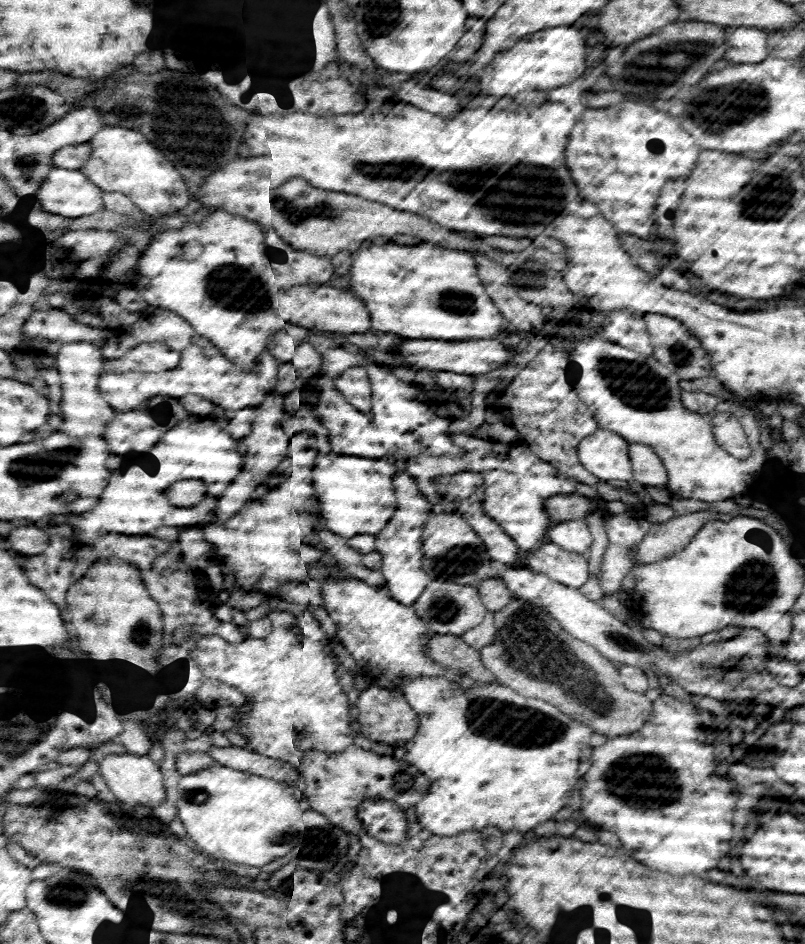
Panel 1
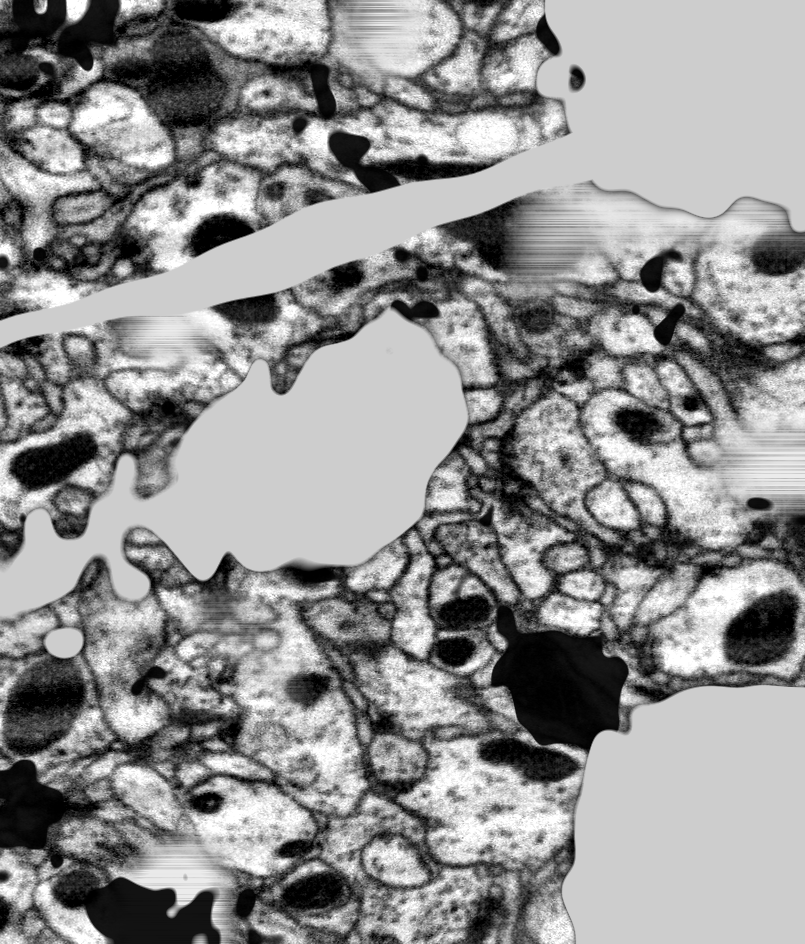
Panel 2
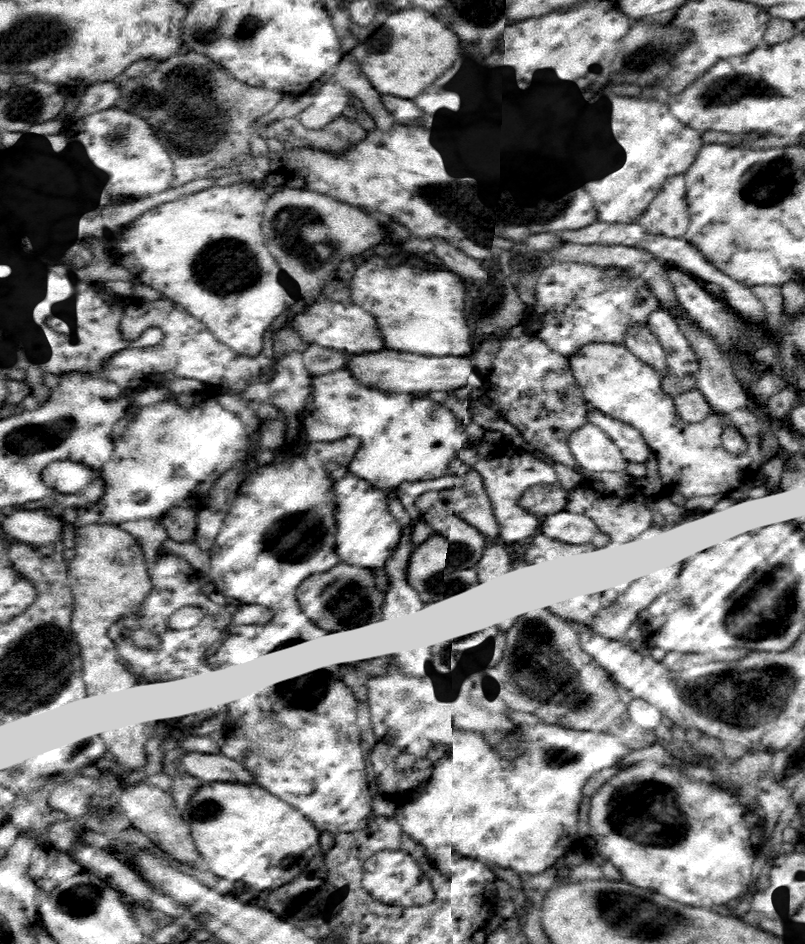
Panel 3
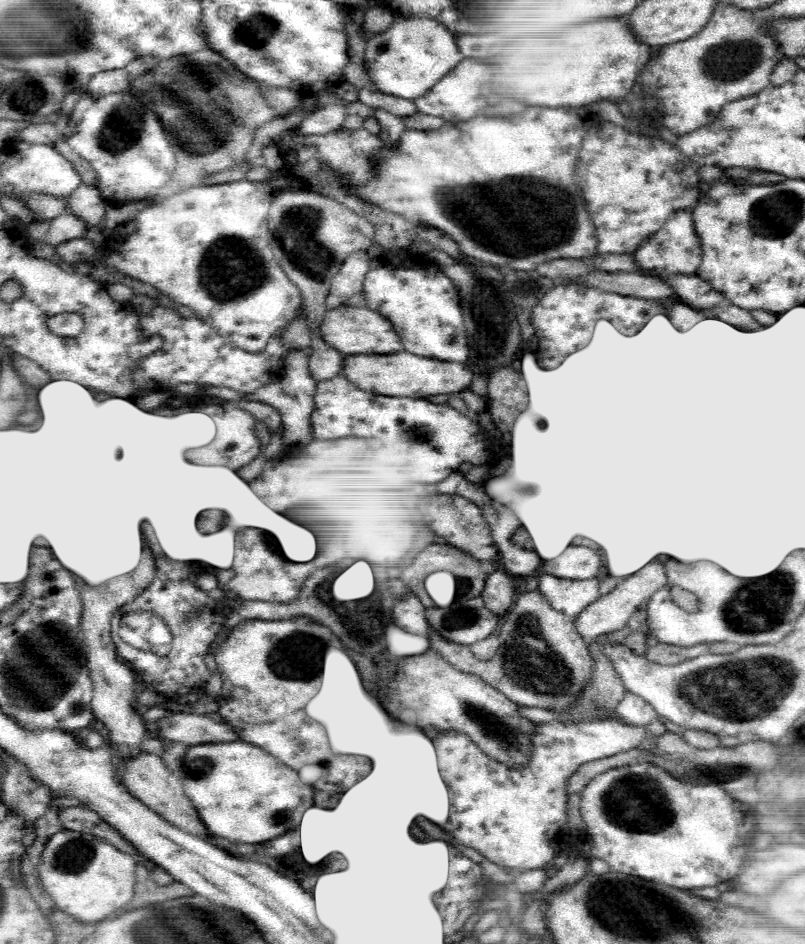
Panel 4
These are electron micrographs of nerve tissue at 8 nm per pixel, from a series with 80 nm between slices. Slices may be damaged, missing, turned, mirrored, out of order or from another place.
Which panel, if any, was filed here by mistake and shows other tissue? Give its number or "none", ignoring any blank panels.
none

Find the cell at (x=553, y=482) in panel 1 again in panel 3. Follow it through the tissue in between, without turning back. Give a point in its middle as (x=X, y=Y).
(x=507, y=471)

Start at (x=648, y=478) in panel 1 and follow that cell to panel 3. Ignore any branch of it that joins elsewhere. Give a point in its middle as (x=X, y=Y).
(x=632, y=443)

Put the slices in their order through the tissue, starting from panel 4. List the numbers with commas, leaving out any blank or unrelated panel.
4, 3, 2, 1

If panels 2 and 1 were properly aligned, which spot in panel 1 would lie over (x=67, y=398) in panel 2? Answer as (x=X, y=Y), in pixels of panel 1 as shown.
(x=64, y=404)

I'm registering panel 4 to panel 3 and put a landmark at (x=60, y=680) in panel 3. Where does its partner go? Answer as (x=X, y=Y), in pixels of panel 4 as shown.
(x=65, y=681)

